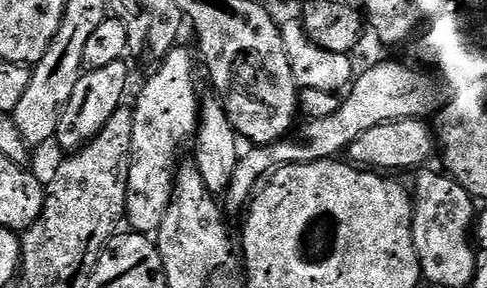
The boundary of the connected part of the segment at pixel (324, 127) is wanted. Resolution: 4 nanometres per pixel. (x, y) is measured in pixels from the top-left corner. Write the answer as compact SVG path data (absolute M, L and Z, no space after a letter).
M377 63L354 78L339 109L335 109L331 117L308 120L301 131L301 139L286 137L280 143L250 146L250 151L246 150L235 165L227 192L230 205L244 208L262 180L287 163L310 163L340 156L355 141L355 137L363 137L367 129L375 129L375 125L380 123L436 116L447 102L447 91L429 76L432 74L428 70L412 66L408 67L405 63Z

